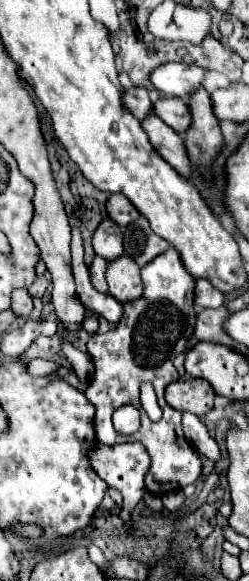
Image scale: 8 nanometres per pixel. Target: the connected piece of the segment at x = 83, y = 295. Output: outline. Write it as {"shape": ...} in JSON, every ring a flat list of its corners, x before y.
{"shape":[[72,229,72,269,76,279,76,293,78,299,86,305,86,309,94,311,96,315,102,315,108,323,118,323,122,317,122,303,118,303,112,295,100,293,90,283,88,267,84,265,84,249,82,249,82,237,78,229]]}

